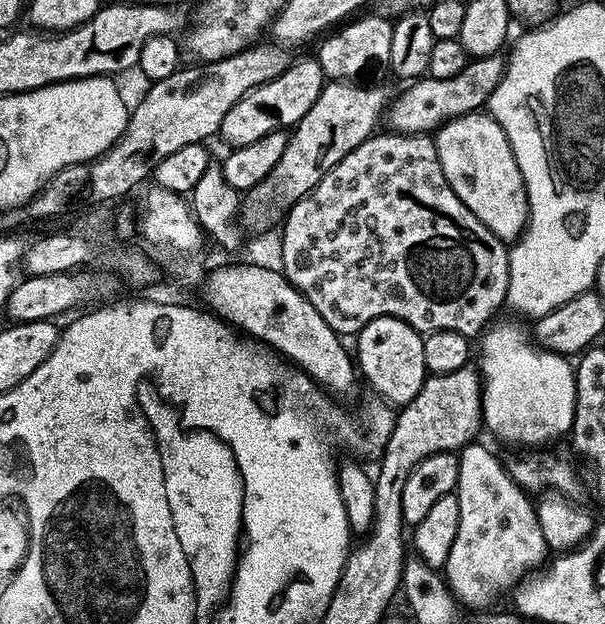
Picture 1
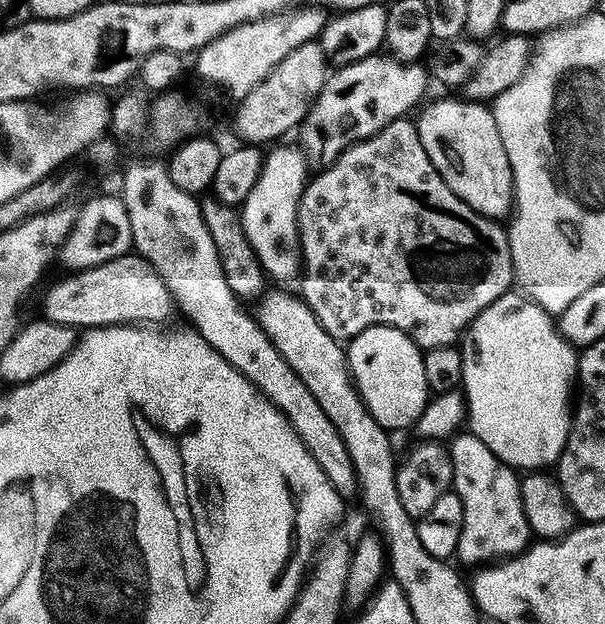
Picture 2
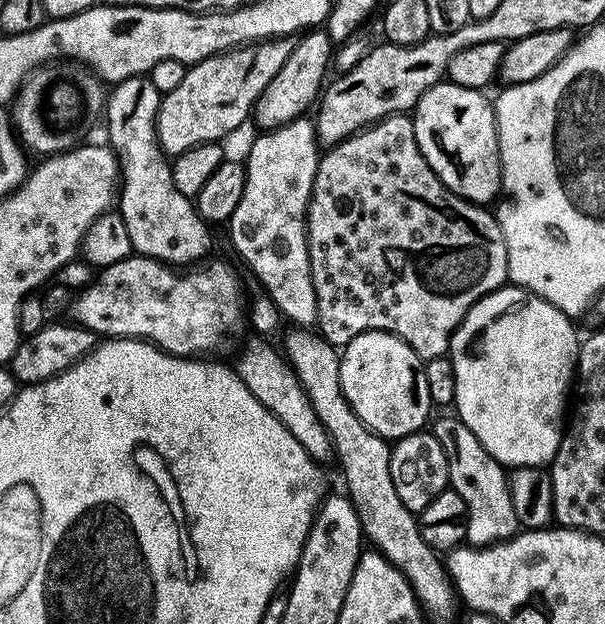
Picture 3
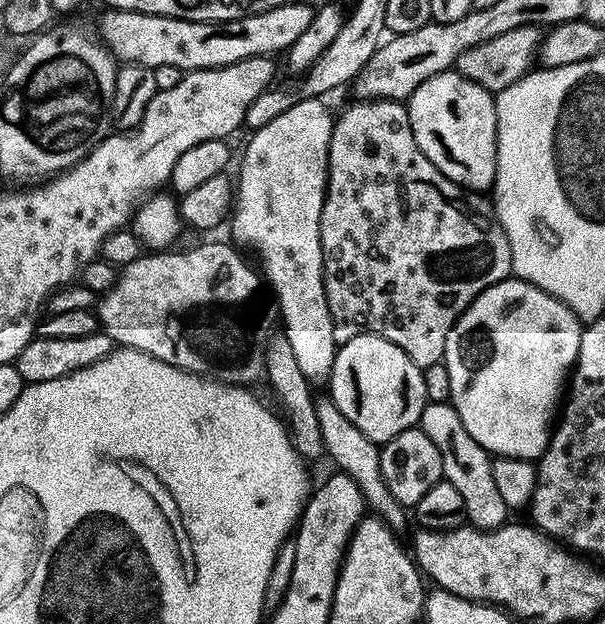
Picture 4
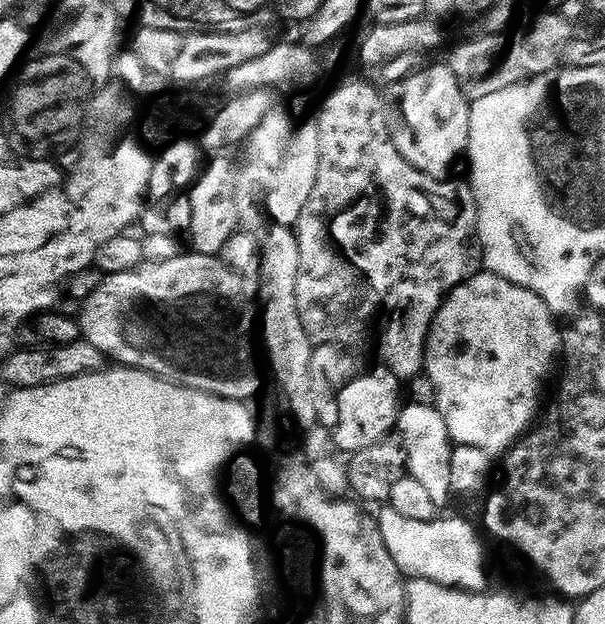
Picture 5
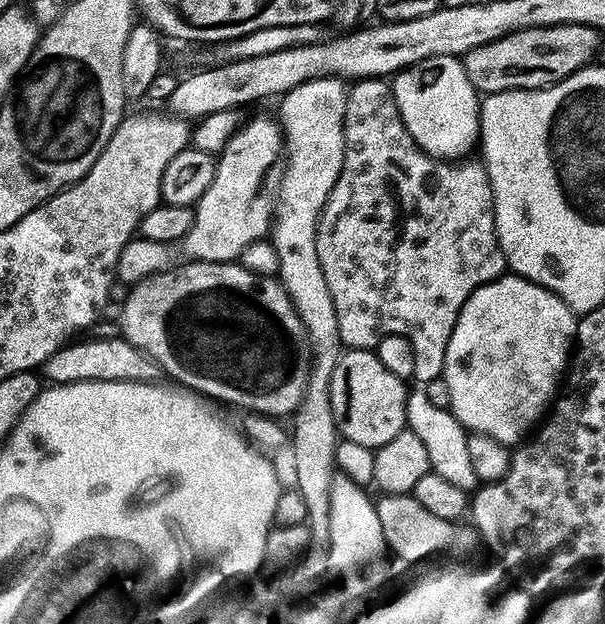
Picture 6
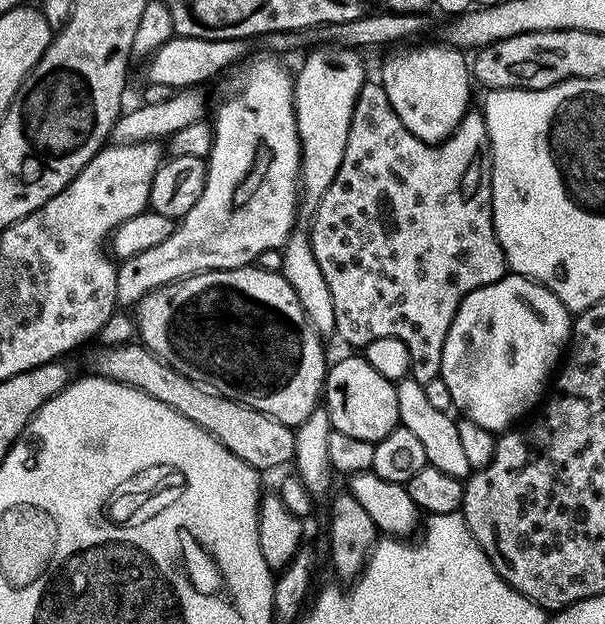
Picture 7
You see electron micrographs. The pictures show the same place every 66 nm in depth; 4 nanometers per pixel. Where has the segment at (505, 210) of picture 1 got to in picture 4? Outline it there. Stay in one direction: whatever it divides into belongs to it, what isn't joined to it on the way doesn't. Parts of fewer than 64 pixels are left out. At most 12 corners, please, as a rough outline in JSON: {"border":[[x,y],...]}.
{"border":[[455,70],[406,101],[415,151],[450,185],[496,182],[496,101]]}

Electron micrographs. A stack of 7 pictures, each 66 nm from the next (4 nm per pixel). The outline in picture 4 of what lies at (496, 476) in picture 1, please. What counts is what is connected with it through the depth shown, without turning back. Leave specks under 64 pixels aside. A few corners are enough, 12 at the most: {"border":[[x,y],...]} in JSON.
{"border":[[430,402],[418,426],[442,454],[467,523],[504,527],[510,511],[493,457],[451,403]]}

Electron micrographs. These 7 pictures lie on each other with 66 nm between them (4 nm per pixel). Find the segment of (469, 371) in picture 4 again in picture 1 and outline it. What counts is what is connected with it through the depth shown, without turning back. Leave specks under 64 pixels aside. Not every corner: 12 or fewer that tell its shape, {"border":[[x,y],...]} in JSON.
{"border":[[512,320],[479,337],[483,427],[567,437],[576,373]]}

